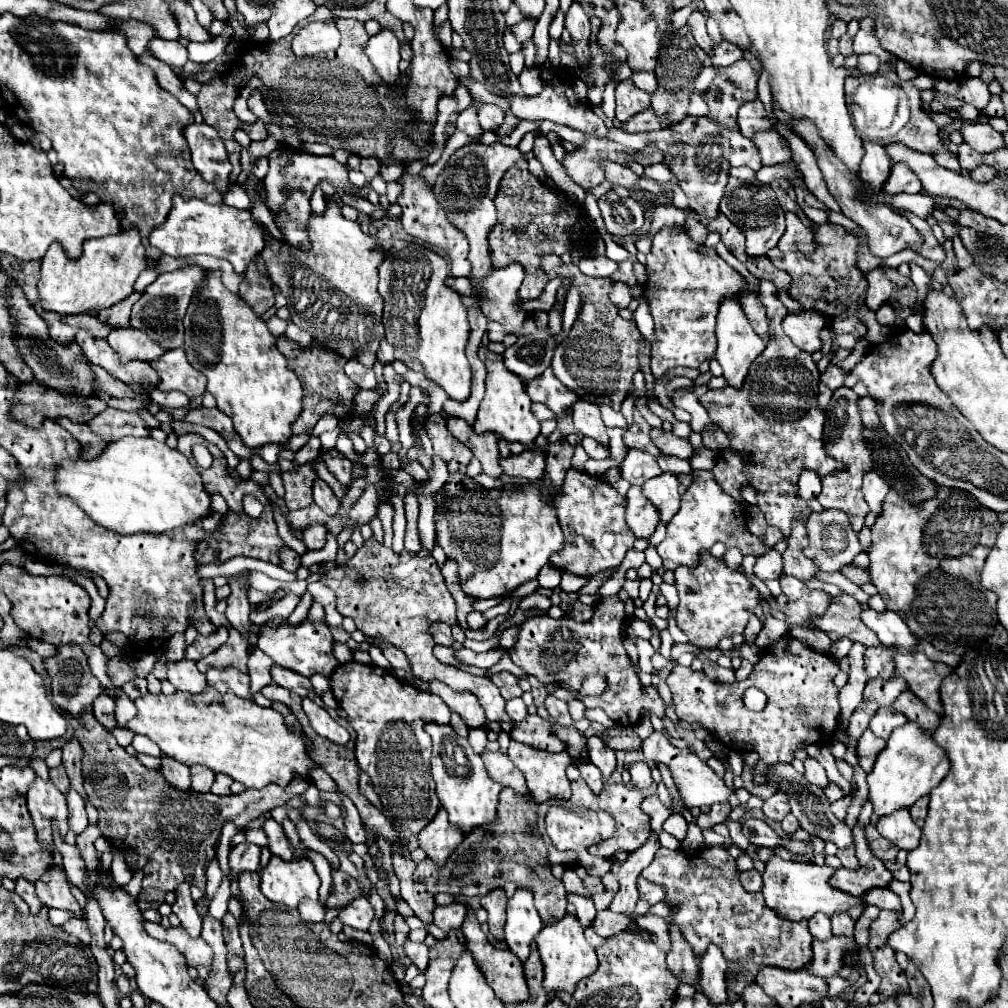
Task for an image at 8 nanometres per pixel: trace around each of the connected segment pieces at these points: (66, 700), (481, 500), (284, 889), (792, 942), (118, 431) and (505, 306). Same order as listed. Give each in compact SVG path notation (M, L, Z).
M69 643L69 645L59 645L55 649L57 649L55 655L43 659L43 667L45 667L47 677L51 681L51 685L49 685L51 701L59 709L65 709L73 719L83 723L83 713L93 703L93 699L101 693L101 683L99 683L99 679L95 679L91 675L91 669L89 669L89 663L87 663L87 655L83 653L81 647Z
M471 479L455 481L455 483L453 483L453 481L447 481L447 491L445 491L445 487L443 487L443 489L437 493L437 497L435 497L435 503L437 503L437 513L435 513L435 533L437 533L437 541L439 541L439 545L443 547L445 555L447 555L449 559L455 559L455 561L457 561L461 587L463 587L463 591L465 591L467 595L471 595L471 597L475 597L475 599L501 597L501 595L509 593L511 589L519 587L521 583L531 581L531 579L537 577L539 569L541 569L545 563L549 563L549 557L551 557L553 553L559 553L559 551L563 549L563 545L565 545L565 541L563 541L563 531L561 531L561 525L559 525L559 521L557 521L555 507L549 505L549 503L543 499L543 493L541 493L541 489L539 489L539 483L535 483L535 485L521 485L519 489L501 489L501 491L497 491L497 489L483 489L483 487L471 485L471 483L467 483L467 481L471 481Z
M273 855L259 875L261 891L273 903L297 907L303 897L319 899L319 877L309 859L283 861Z
M661 847L651 865L643 869L639 877L665 887L667 899L675 905L675 911L667 917L667 923L675 923L681 929L695 953L705 951L709 943L715 943L727 961L739 961L745 967L745 973L739 975L739 983L731 985L731 997L737 997L745 989L745 981L753 981L763 965L795 971L803 969L811 959L813 937L807 921L803 919L791 923L781 919L765 907L761 893L747 893L739 881L735 859L729 857L725 847L703 849L693 859L685 853Z
M107 407L103 413L95 415L87 425L103 441L115 441L119 435L147 435L149 429L137 413L119 411L113 407Z
M509 263L505 267L491 265L489 273L479 279L477 291L481 299L481 311L489 321L499 321L505 327L505 333L521 333L521 323L525 313L515 309L519 301L517 289L523 281L523 265Z

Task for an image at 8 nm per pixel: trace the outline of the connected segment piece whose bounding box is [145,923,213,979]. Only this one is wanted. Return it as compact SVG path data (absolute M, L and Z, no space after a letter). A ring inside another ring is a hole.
M145 923L147 931L163 941L171 941L187 959L189 967L195 967L201 979L209 979L211 975L211 963L213 963L213 949L203 937L191 939L189 933L179 925L179 927L169 927L165 929L161 923Z

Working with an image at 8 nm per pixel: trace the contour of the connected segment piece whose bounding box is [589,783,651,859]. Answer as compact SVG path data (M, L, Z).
M625 783L605 785L599 795L593 795L593 791L591 791L591 809L609 811L617 821L615 835L609 841L603 841L603 843L597 843L595 847L589 847L591 855L611 859L617 851L637 851L649 839L651 827L647 827L647 815L641 811L641 801L643 801L643 793L639 789L635 789L633 785L625 785Z

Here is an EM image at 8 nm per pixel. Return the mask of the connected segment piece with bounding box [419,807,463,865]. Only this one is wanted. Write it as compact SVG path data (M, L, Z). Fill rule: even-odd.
M441 807L433 821L419 833L419 847L431 857L437 865L443 865L453 849L461 843L463 831L449 823L447 811Z

